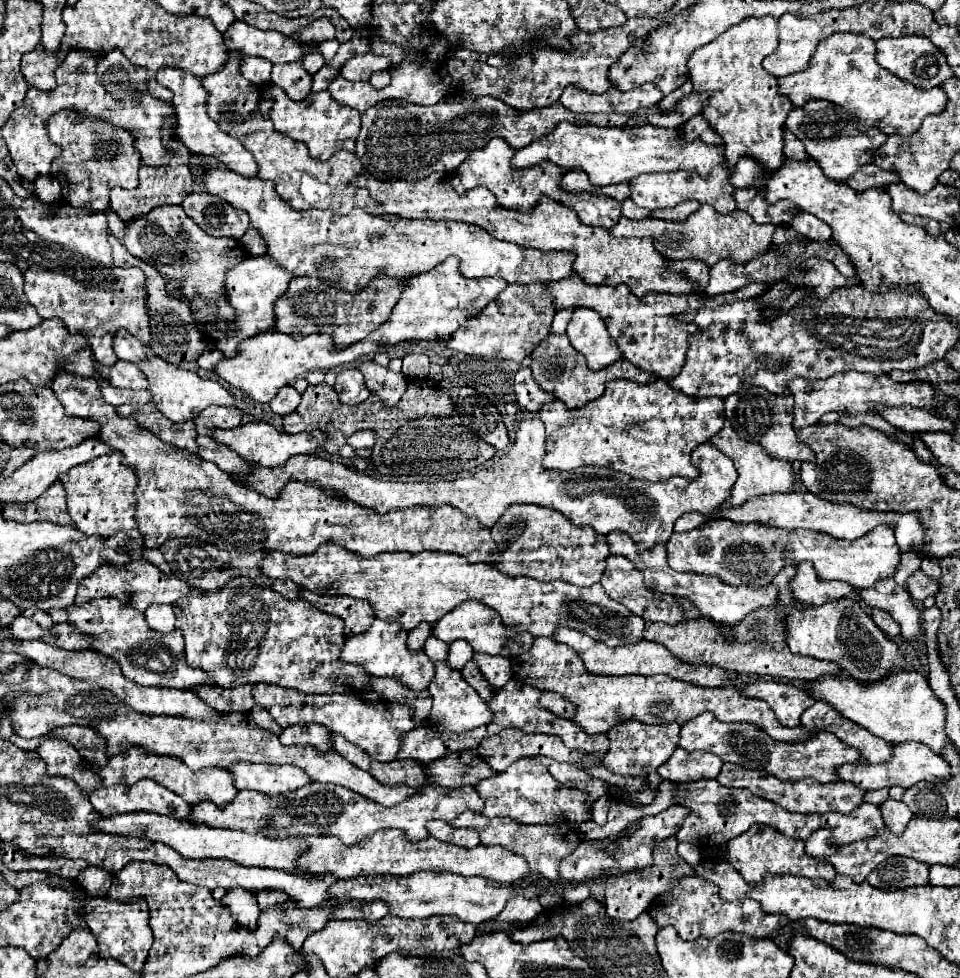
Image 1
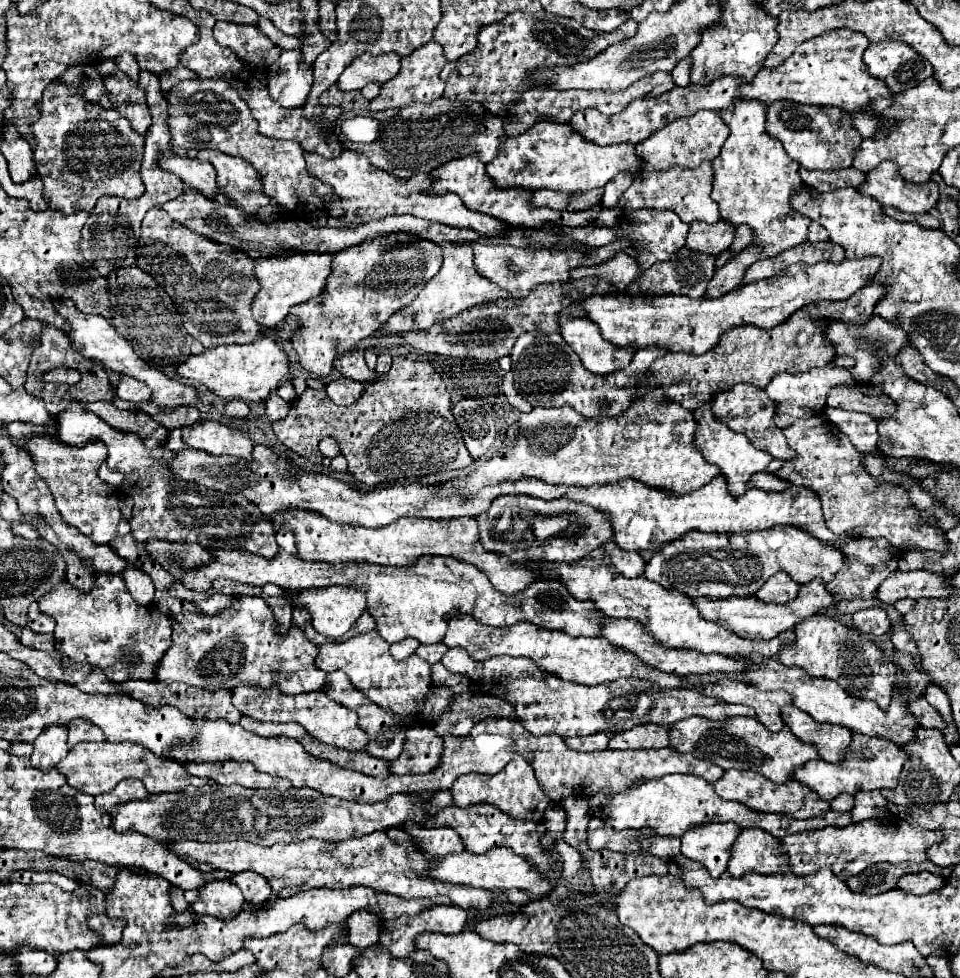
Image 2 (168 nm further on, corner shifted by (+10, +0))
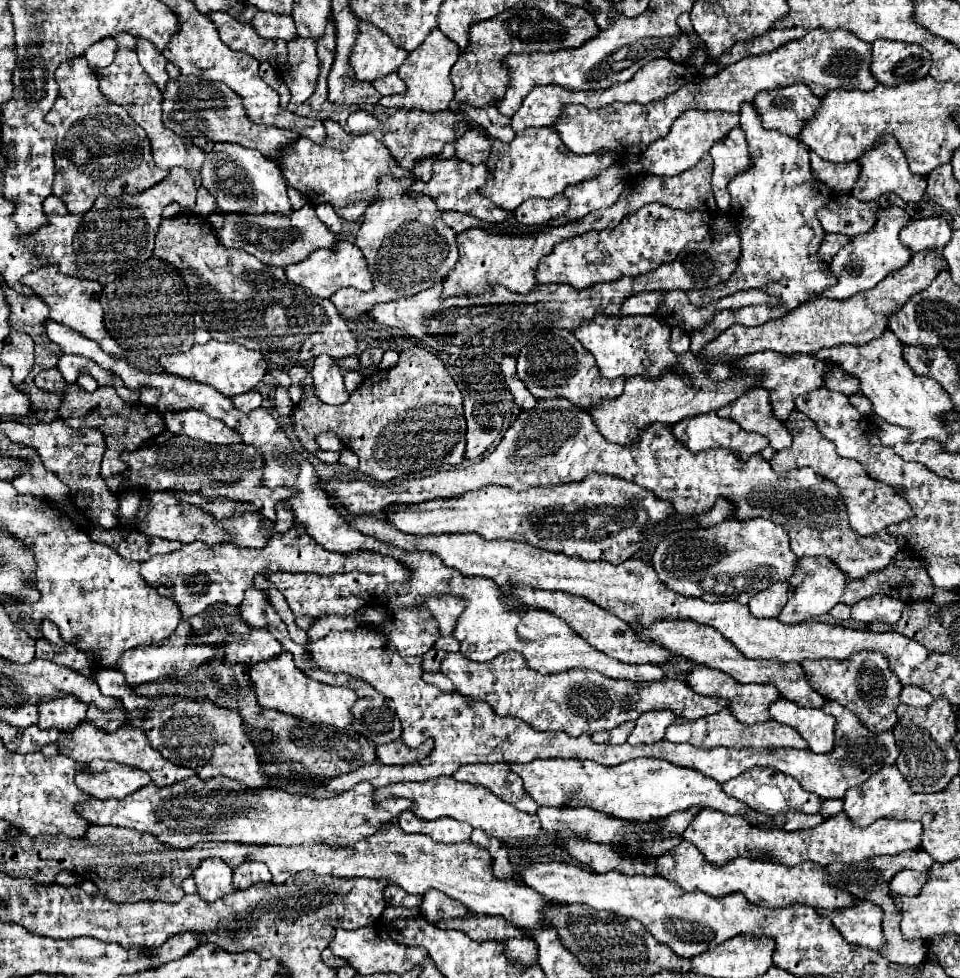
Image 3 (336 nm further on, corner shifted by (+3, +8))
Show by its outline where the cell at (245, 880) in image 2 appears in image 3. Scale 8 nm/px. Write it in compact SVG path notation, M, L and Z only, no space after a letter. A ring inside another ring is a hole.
M247 861L247 863L241 863L233 871L233 885L237 889L247 889L249 885L259 883L259 881L265 881L265 883L271 881L271 873L269 873L269 869L263 863Z

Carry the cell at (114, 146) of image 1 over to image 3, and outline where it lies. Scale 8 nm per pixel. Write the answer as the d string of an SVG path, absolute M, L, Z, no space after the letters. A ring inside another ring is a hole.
M75 57L71 63L61 65L55 73L55 81L59 85L59 95L53 109L45 115L45 121L57 131L57 177L53 183L53 195L65 203L69 213L81 215L89 211L99 195L119 197L125 193L139 193L165 179L167 171L155 167L145 131L129 117L129 113L125 113L125 109L121 109L121 105L111 103L99 91L97 77L89 69L85 57Z

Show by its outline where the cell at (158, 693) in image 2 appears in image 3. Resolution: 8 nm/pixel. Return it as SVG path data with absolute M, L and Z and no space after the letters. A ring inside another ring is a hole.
M99 669L95 681L103 695L121 699L123 707L133 713L133 725L147 733L151 745L163 757L171 759L177 765L193 769L197 777L209 779L225 775L249 787L265 787L271 781L271 777L261 771L257 749L243 731L239 709L225 709L215 701L211 703L209 699L189 699L181 695L137 695L119 669ZM141 711L147 713L147 719L143 721L137 715Z

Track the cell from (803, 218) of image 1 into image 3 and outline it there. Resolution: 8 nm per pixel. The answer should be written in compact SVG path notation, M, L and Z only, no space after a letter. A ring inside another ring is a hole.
M836 194L819 213L819 219L827 233L843 233L853 237L873 229L877 209L877 201L861 203L851 194Z

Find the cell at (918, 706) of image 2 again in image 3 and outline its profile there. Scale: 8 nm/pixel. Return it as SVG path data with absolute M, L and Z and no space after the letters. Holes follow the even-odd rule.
M903 687L899 701L913 707L929 707L933 703L933 697L921 687Z

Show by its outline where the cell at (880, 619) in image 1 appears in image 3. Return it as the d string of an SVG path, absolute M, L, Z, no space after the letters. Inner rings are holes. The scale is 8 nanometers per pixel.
M877 595L877 597L869 597L869 599L861 599L851 607L851 617L855 621L861 623L897 623L901 617L901 609L903 609L903 601L901 599L893 599L887 595Z

